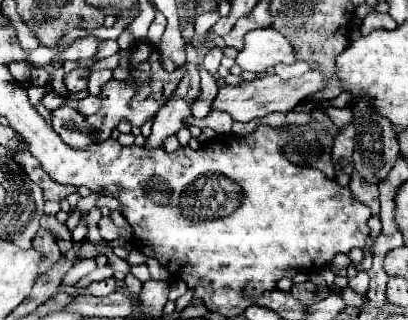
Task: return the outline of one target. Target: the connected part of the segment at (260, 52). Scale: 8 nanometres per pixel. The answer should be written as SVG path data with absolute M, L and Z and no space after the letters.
M264 28L264 30L252 30L244 38L244 48L236 56L236 64L242 70L262 74L268 68L284 62L284 64L294 64L296 50L288 42L288 38L274 30L274 28Z

